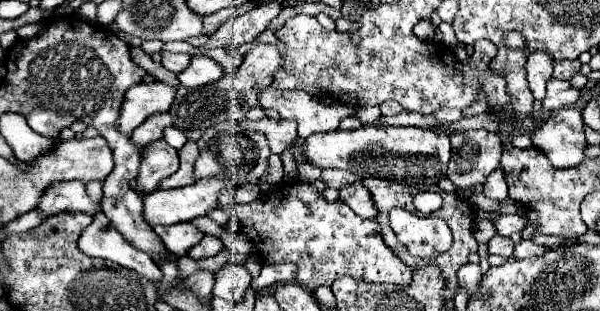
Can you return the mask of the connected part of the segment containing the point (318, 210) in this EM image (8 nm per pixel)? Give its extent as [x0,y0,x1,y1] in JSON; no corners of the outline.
[226,181,412,291]

